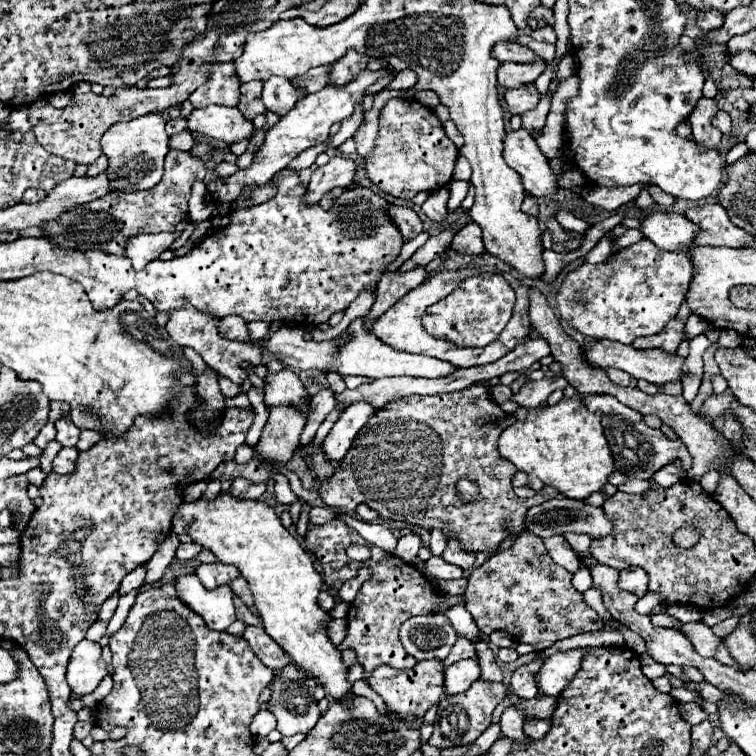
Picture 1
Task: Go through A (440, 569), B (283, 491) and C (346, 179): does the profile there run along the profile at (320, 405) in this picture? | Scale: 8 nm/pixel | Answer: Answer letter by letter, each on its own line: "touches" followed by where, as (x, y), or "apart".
A: apart
B: apart
C: apart

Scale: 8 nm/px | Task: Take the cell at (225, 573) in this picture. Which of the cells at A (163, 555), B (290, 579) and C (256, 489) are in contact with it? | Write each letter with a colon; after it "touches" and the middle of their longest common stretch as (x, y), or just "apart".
A: apart
B: touches (230, 564)
C: apart

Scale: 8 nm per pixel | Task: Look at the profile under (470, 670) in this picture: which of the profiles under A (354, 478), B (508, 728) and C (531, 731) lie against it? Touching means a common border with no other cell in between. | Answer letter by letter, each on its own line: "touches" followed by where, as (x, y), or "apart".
A: apart
B: apart
C: apart

